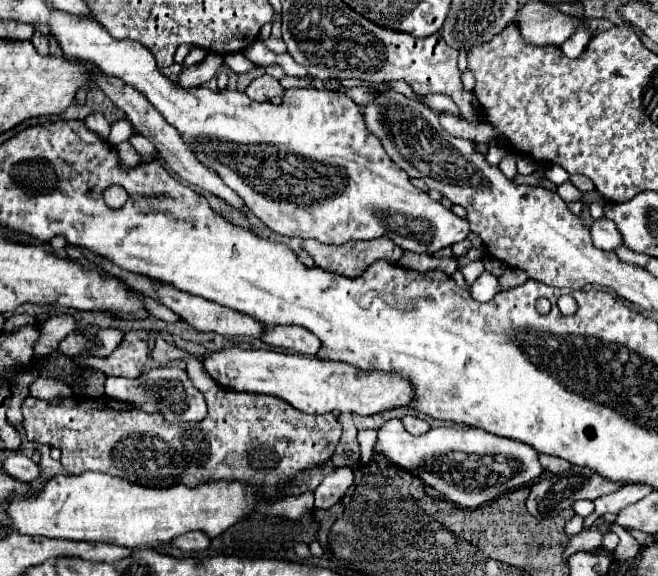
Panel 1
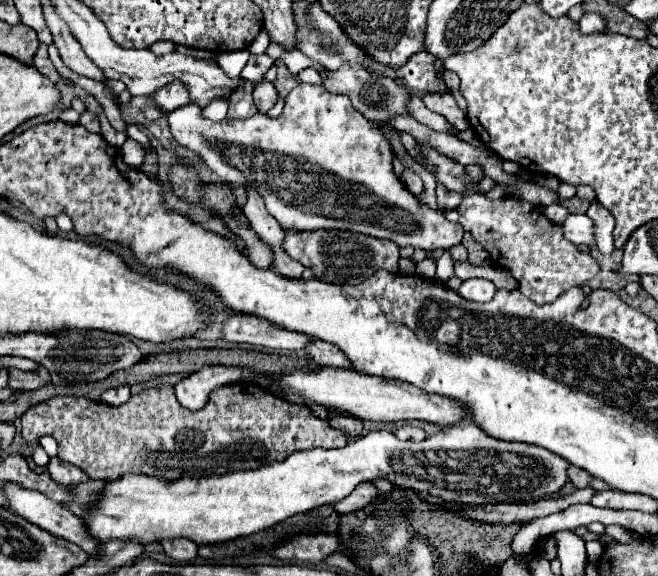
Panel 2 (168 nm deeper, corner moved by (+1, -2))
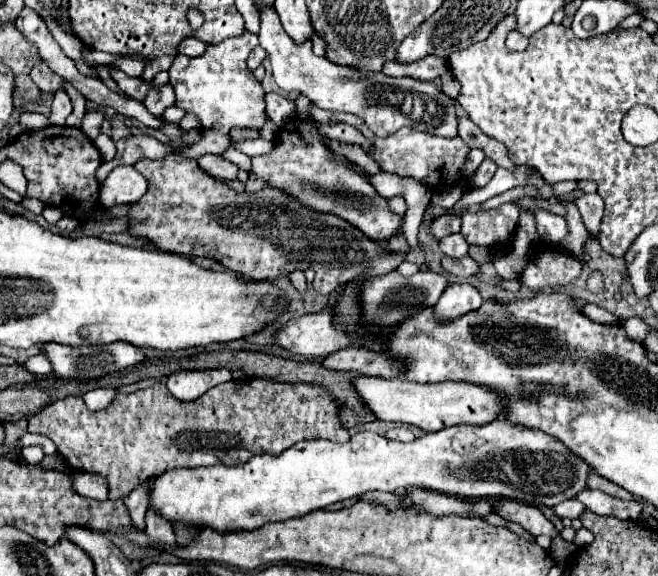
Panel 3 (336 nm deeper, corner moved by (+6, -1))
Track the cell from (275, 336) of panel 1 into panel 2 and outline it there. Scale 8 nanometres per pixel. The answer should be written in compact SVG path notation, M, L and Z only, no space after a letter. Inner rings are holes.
M309 340L309 344L303 348L319 366L339 366L339 368L351 368L351 362L343 356L343 352L323 340Z

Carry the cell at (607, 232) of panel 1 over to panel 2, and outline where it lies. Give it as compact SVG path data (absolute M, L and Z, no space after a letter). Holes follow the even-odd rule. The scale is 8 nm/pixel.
M571 214L563 222L563 232L573 244L595 246L595 222L587 214Z

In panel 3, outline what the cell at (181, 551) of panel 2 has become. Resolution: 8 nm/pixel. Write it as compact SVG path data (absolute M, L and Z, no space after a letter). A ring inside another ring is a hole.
M148 507L148 511L146 511L146 529L144 531L148 533L148 537L152 541L162 541L162 543L168 543L168 545L174 545L176 543L176 537L174 537L174 531L172 531L170 521L164 519L152 507Z

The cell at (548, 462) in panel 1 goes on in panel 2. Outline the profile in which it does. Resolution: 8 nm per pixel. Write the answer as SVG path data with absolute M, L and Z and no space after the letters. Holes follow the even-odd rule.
M569 466L567 468L567 476L569 476L569 482L575 486L575 488L595 488L595 490L609 490L609 486L597 478L593 478L591 474L587 474L585 470L577 468L577 466Z

